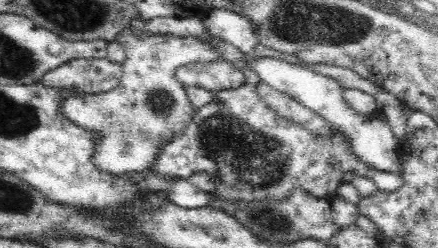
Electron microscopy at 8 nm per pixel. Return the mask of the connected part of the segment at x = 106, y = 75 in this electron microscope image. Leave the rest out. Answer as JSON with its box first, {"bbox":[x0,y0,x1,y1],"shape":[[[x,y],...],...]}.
{"bbox":[40,57,124,93],"shape":[[[107,57],[73,59],[46,73],[40,83],[47,88],[65,87],[85,93],[106,93],[114,89],[124,75],[124,63],[116,64]]]}

